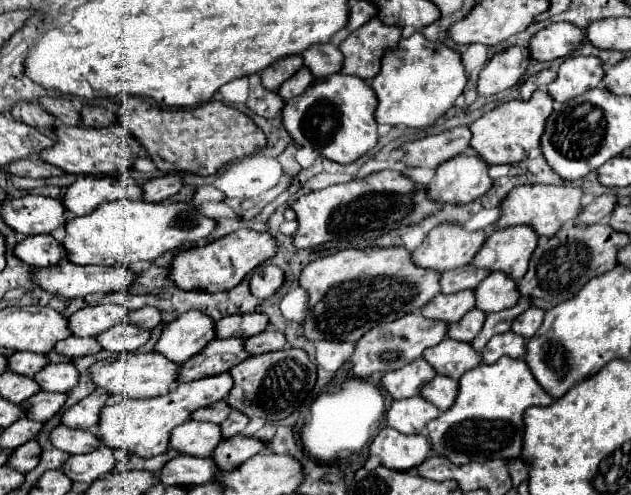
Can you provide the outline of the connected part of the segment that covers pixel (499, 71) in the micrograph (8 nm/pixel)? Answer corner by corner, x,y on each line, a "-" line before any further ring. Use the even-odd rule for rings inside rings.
511,46
509,50
495,54
479,74
477,92
481,96
491,96
515,86
527,72
529,62
531,54
525,46

